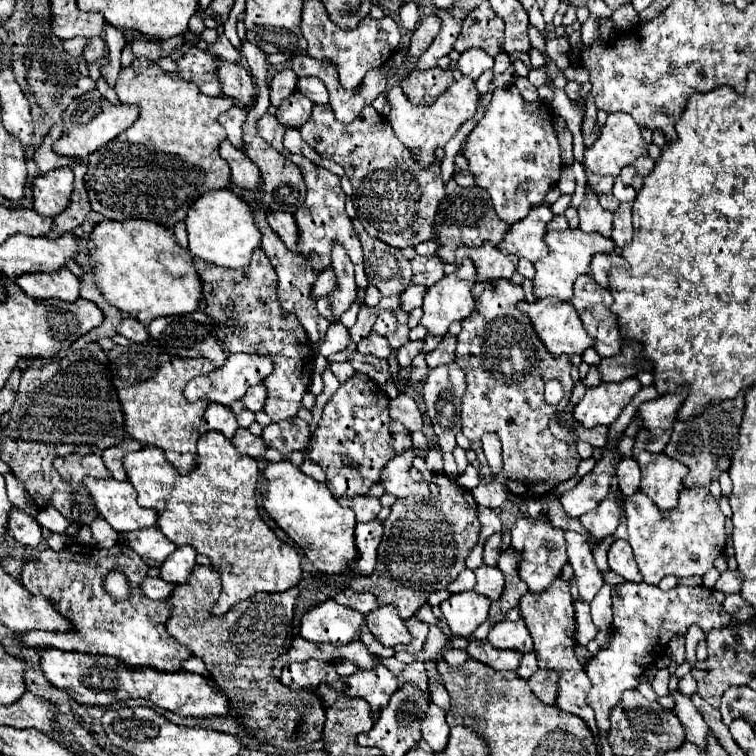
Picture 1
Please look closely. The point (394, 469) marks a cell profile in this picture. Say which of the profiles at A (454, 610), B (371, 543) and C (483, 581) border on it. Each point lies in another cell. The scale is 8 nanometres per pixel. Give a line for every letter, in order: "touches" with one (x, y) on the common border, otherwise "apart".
A: apart
B: apart
C: apart

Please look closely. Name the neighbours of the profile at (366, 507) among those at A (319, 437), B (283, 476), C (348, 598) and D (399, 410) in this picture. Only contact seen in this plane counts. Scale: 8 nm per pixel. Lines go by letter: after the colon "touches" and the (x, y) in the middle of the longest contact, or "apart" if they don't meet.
A: touches (353, 496)
B: touches (350, 508)
C: apart
D: apart

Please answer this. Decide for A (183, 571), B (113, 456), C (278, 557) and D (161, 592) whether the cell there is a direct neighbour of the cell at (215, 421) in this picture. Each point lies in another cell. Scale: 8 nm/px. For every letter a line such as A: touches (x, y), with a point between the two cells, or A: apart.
A: apart
B: apart
C: touches (218, 432)
D: apart

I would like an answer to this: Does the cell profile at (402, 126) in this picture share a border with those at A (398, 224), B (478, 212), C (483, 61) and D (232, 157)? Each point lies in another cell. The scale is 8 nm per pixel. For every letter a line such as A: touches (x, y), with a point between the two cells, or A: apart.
A: touches (406, 147)
B: apart
C: touches (469, 76)
D: apart

